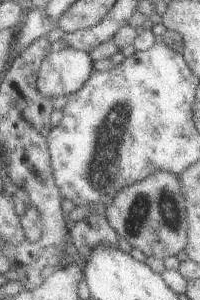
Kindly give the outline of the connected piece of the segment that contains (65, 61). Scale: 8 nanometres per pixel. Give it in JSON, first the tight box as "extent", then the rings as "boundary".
{"extent":[36,48,93,97],"boundary":[[[73,48],[49,51],[40,63],[36,89],[44,97],[68,96],[93,73],[90,55]]]}

